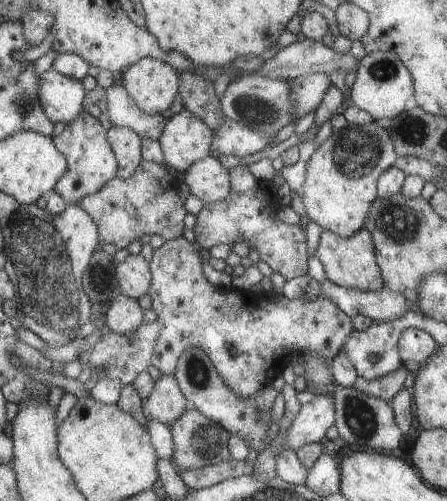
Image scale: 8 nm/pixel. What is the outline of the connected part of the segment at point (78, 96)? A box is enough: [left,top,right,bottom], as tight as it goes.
[38,68,86,124]

